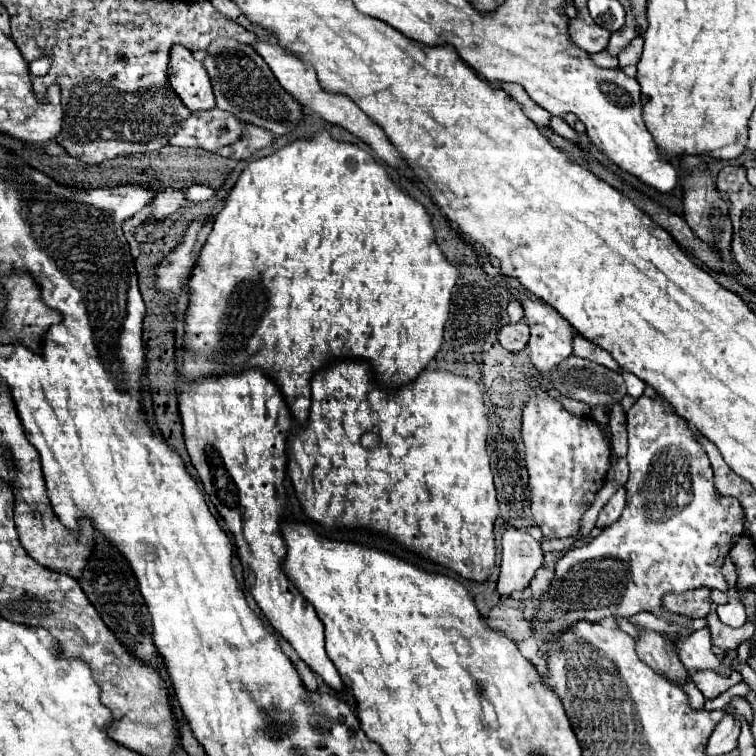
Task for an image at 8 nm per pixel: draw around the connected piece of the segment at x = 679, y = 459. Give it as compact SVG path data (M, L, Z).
M641 396L629 410L627 418L629 432L629 480L627 480L627 506L621 518L605 528L597 538L589 544L569 550L555 566L555 578L547 594L539 598L539 608L533 616L535 630L541 638L559 636L569 630L579 620L601 622L607 616L631 618L637 612L651 612L659 618L675 620L681 624L681 632L677 636L687 636L693 630L687 626L691 618L669 614L661 606L661 596L667 592L687 592L693 588L729 588L721 574L721 564L729 548L733 546L733 538L743 530L743 508L735 498L723 498L717 494L713 486L713 470L707 458L707 452L697 442L689 424L675 414L669 404L661 398Z

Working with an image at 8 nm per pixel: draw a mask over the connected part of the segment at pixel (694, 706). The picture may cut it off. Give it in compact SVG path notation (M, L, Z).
M689 680L685 686L683 686L683 692L687 694L687 702L689 702L689 706L691 706L691 710L701 710L703 708L703 704L705 704L705 698L703 698L703 694L699 692L699 688Z

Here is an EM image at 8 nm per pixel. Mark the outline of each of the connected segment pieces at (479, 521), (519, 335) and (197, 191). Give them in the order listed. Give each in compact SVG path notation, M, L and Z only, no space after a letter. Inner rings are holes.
M341 360L335 364L329 364L327 370L317 372L313 382L311 382L311 412L309 412L309 420L307 420L307 428L295 426L291 436L289 436L289 464L287 464L287 472L291 476L291 482L295 486L297 498L301 502L301 508L305 512L305 516L317 524L321 524L327 530L343 530L343 528L363 528L371 534L379 534L389 538L391 542L417 552L419 556L441 564L453 572L457 572L461 578L465 580L473 580L473 582L487 582L487 578L491 576L493 568L495 568L495 536L493 536L493 524L495 518L499 514L499 504L497 504L497 496L495 496L495 486L493 486L493 474L491 474L491 466L489 466L489 454L485 448L487 442L487 432L489 432L489 424L487 424L487 416L485 416L485 406L481 402L481 390L479 384L475 384L473 380L443 372L443 370L423 370L423 374L419 374L419 378L415 382L411 382L409 386L403 386L395 392L385 392L379 390L371 378L371 366L365 362L355 362L355 360ZM365 432L375 432L379 436L379 446L377 448L363 448L361 446L361 436Z
M521 320L519 324L507 324L507 326L503 326L503 328L499 330L497 340L499 340L499 344L501 344L505 350L509 350L509 352L519 352L519 350L523 350L523 348L527 346L527 342L529 342L529 328L527 328L527 324L525 324L523 320Z
M189 186L185 190L185 196L189 202L197 204L197 202L205 202L205 200L211 200L215 196L215 188L211 186Z

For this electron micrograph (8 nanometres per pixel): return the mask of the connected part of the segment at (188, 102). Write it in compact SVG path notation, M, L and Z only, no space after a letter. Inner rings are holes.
M177 44L169 50L167 78L169 86L191 112L215 108L215 98L211 92L207 70L201 62L191 56L185 46Z

